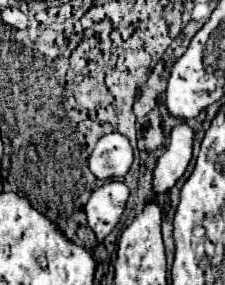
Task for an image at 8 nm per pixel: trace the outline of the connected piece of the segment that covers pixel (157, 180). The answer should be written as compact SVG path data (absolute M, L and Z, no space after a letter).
M186 123L172 129L170 145L158 157L158 163L152 171L154 197L170 191L188 169L190 159L192 159L192 139L194 139L194 131Z

